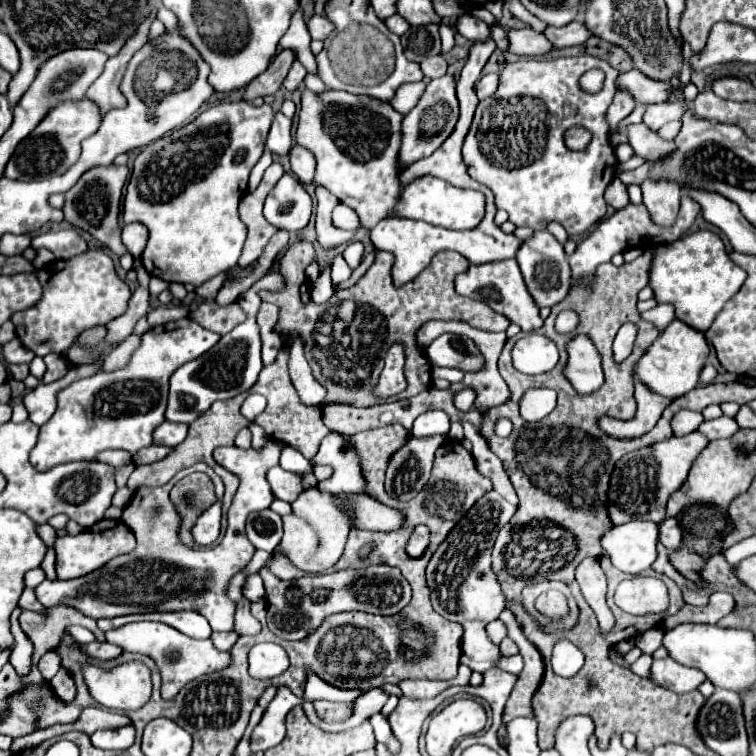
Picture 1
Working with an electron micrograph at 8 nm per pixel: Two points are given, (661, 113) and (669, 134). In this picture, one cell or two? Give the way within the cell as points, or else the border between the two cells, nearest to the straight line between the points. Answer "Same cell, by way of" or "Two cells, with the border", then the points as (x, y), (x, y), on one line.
Two cells, with the border (657, 132), (665, 124), (668, 124), (672, 121), (681, 120)

